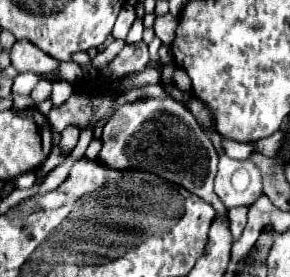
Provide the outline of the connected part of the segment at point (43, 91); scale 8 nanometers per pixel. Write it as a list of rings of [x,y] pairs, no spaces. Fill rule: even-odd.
[[[40,81],[38,85],[36,85],[36,89],[30,93],[30,97],[32,97],[32,101],[36,103],[36,105],[40,105],[46,97],[50,97],[50,83],[46,83],[46,81]]]

